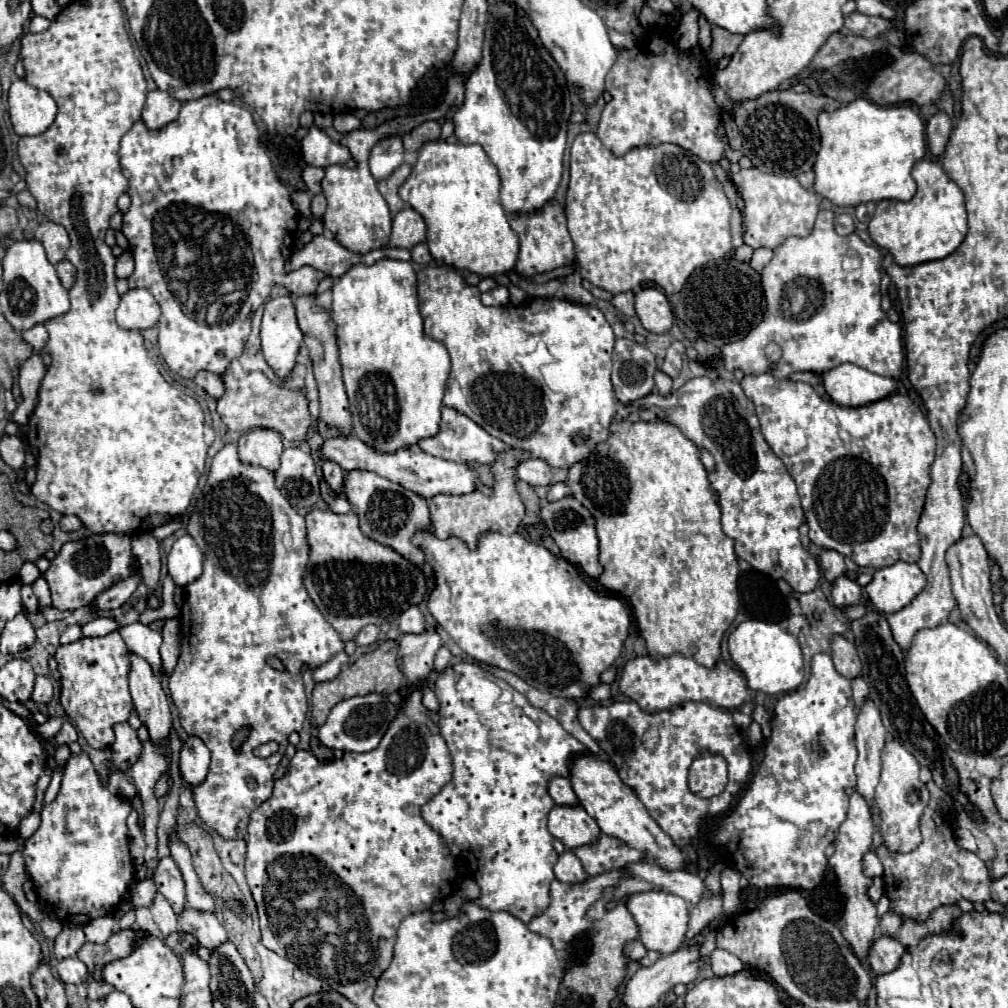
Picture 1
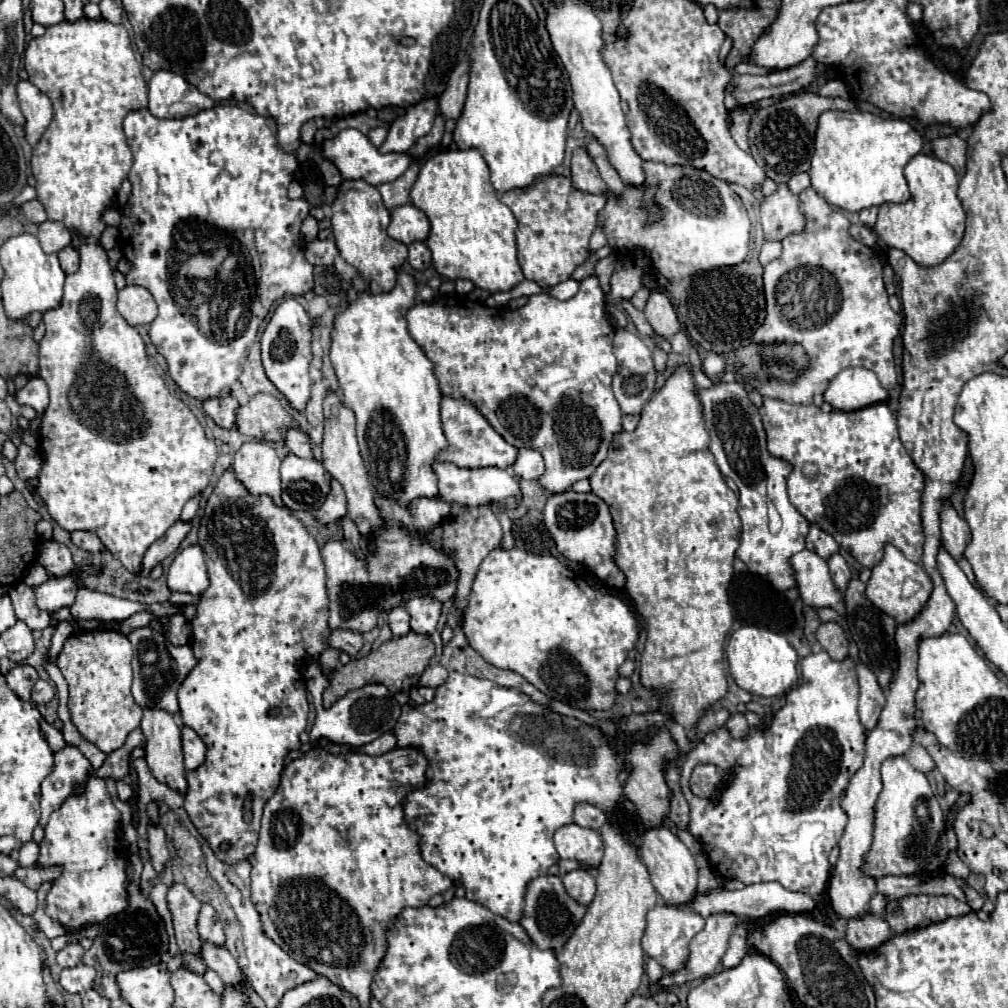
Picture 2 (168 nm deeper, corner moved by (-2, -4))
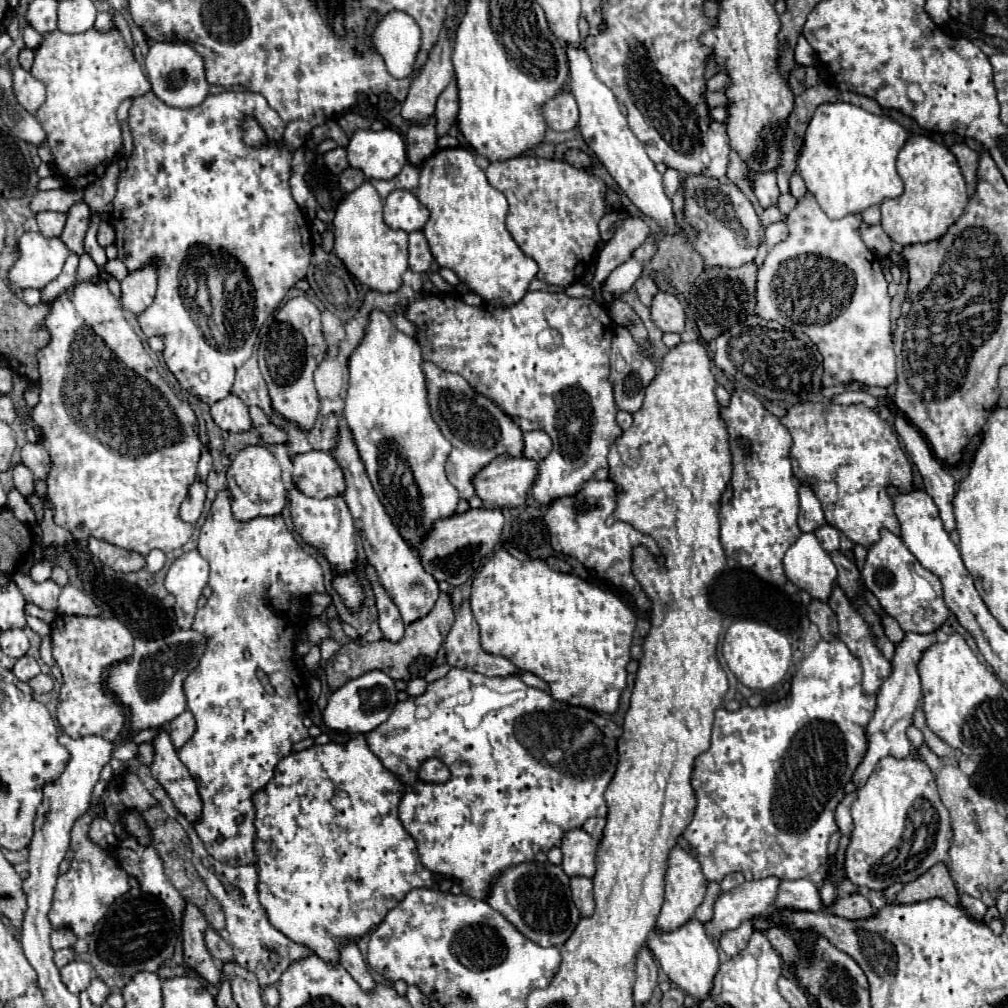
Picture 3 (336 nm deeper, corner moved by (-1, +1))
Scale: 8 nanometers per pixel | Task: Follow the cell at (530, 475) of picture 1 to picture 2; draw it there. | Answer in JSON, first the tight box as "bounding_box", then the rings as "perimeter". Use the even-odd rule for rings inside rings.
{"bounding_box":[512,448,544,480],"perimeter":[[[522,448],[518,452],[518,458],[512,466],[514,474],[524,480],[538,480],[544,474],[544,460],[540,452],[534,452],[530,448]]]}

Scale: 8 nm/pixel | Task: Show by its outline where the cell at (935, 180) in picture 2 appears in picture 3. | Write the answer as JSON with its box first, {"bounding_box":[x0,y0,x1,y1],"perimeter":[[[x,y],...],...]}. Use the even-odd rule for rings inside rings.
{"bounding_box":[881,135,969,245],"perimeter":[[[911,135],[897,155],[897,173],[905,183],[905,191],[901,197],[885,199],[881,203],[883,231],[901,245],[929,243],[939,239],[949,225],[961,217],[969,199],[955,155],[945,145],[925,135]]]}

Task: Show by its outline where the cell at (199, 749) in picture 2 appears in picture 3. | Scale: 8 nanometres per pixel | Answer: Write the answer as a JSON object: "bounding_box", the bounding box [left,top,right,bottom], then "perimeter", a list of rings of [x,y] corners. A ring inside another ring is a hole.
{"bounding_box":[169,709,195,749],"perimeter":[[[189,709],[169,721],[169,735],[175,749],[181,749],[193,737],[193,731],[195,731],[195,719]]]}

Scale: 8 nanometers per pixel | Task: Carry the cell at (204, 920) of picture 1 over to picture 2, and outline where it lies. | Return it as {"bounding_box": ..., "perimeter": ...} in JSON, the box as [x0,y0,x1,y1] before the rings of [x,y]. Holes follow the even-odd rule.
{"bounding_box":[200,942,242,984],"perimeter":[[[202,942],[200,958],[206,962],[208,968],[212,968],[226,984],[238,984],[242,980],[242,972],[236,964],[236,958],[230,954],[226,946]]]}

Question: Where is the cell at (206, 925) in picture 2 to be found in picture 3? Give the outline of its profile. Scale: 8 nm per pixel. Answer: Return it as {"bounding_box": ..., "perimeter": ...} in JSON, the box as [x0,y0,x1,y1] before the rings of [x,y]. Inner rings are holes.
{"bounding_box":[205,927,235,963],"perimeter":[[[213,927],[207,929],[207,933],[205,933],[205,943],[207,943],[207,949],[209,949],[209,953],[213,955],[213,959],[217,959],[217,961],[221,961],[221,963],[231,963],[231,961],[235,961],[233,949],[219,937],[219,933],[217,933]]]}

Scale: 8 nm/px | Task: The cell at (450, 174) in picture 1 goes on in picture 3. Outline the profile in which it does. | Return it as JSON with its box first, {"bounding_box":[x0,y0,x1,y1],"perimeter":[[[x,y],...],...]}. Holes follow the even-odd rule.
{"bounding_box":[417,149,539,307],"perimeter":[[[439,149],[433,157],[429,157],[421,165],[421,179],[417,189],[417,199],[429,209],[429,221],[423,227],[423,233],[429,241],[431,253],[439,267],[449,267],[457,273],[457,277],[483,301],[495,307],[513,307],[517,305],[529,289],[529,283],[537,277],[539,267],[537,261],[527,257],[521,247],[513,241],[511,233],[505,227],[507,215],[507,199],[501,191],[493,189],[487,183],[485,173],[477,167],[475,155],[469,149]]]}

